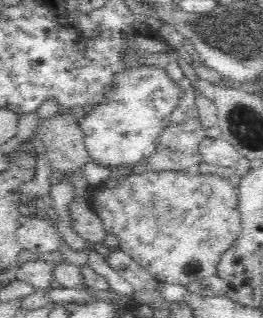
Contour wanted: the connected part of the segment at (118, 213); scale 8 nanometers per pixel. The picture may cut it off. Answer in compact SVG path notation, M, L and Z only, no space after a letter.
M169 171L132 173L117 179L109 176L93 191L92 206L107 232L114 233L120 239L121 250L132 256L161 283L185 287L191 282L205 281L217 273L221 257L233 246L242 229L237 192L228 179L219 175Z

